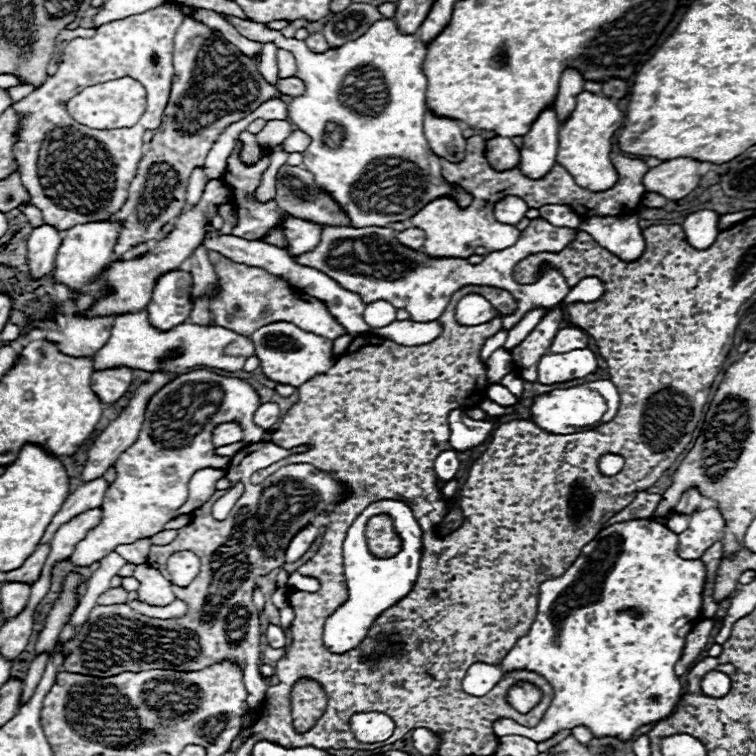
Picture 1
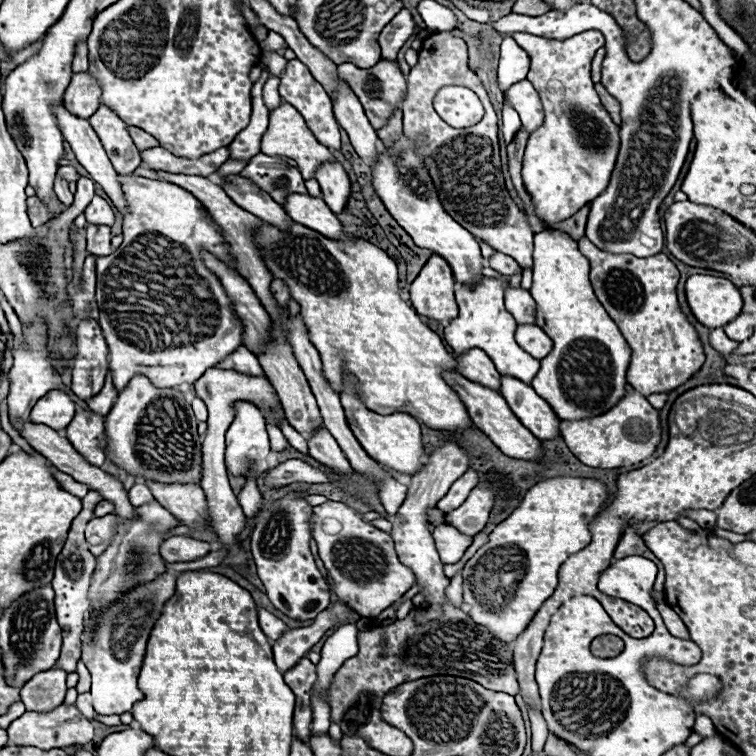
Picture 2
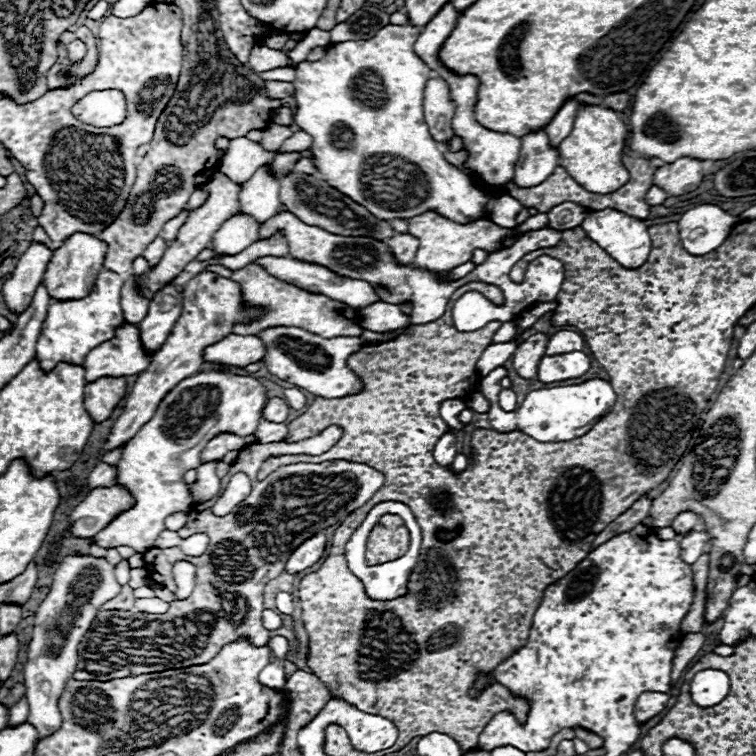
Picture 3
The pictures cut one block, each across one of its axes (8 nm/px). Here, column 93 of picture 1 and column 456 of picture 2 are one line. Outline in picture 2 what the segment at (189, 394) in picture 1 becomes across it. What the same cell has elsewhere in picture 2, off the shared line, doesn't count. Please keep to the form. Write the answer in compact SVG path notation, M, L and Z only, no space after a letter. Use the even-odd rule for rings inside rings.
M442 524L442 526L434 528L432 534L434 534L436 548L438 548L440 558L442 558L444 564L456 564L456 562L460 562L460 558L464 556L464 552L472 544L470 536L460 534L450 524Z

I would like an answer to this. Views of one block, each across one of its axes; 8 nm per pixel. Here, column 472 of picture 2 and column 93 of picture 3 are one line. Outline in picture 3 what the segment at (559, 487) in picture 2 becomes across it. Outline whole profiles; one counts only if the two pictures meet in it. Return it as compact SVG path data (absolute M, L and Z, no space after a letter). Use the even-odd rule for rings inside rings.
M66 556L58 570L48 596L34 614L34 632L28 644L28 662L24 664L24 688L28 698L28 722L38 730L38 738L46 738L62 726L58 698L66 682L76 672L78 644L90 630L100 606L120 594L120 584L114 576L114 566L106 558Z

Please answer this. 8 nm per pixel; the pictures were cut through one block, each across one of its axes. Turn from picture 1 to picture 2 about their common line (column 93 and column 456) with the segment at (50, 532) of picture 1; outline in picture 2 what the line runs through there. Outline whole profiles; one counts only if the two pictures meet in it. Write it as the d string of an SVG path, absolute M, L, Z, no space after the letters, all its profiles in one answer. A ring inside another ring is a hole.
M468 470L464 476L460 476L460 480L456 480L456 484L452 484L452 488L448 490L448 494L438 502L438 508L448 514L454 508L458 508L470 494L470 490L478 484L478 474L474 470Z

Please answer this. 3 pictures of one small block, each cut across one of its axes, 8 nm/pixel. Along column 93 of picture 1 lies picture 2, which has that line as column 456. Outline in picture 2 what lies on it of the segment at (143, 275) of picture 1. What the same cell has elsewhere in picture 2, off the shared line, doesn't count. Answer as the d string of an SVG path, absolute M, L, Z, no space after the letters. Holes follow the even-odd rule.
M432 254L420 270L418 278L410 284L410 302L420 316L432 320L452 320L458 316L454 300L454 276L446 260Z

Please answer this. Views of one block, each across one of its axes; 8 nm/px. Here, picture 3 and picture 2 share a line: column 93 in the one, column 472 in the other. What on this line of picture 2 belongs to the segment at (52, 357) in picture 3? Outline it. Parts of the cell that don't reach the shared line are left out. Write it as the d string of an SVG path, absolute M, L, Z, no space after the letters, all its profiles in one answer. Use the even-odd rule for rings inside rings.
M484 278L474 288L458 286L456 302L460 314L444 328L444 340L454 350L454 354L462 356L470 348L480 348L492 358L502 376L514 376L518 380L524 380L524 384L530 384L540 368L540 360L528 356L528 352L524 352L514 340L516 320L504 308L504 282L496 278Z

